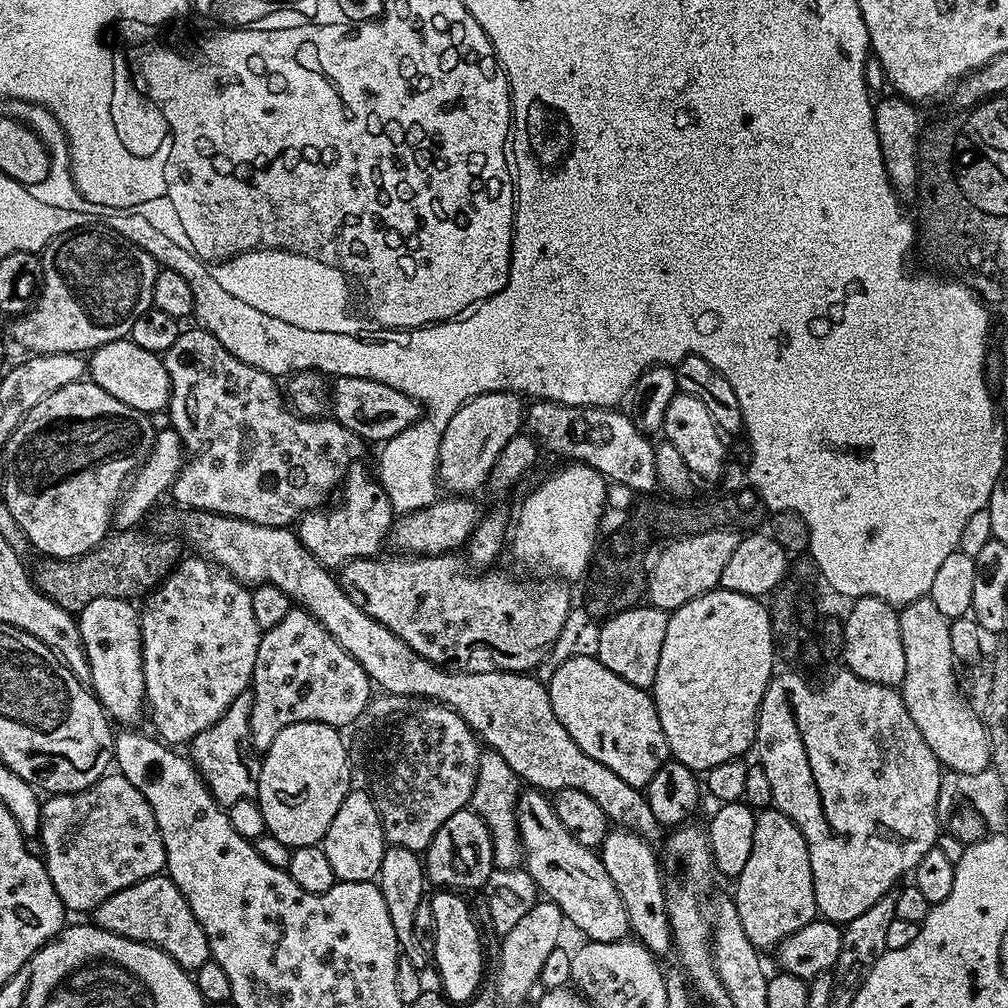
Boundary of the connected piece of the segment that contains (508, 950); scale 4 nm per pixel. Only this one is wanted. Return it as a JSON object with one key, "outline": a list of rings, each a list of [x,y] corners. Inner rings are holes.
{"outline":[[[544,898],[535,903],[517,923],[514,928],[502,936],[500,941],[500,973],[496,976],[495,995],[499,1003],[520,1004],[537,987],[542,966],[550,950],[554,950],[561,943],[560,931],[566,928],[566,921],[562,910],[551,900]]]}

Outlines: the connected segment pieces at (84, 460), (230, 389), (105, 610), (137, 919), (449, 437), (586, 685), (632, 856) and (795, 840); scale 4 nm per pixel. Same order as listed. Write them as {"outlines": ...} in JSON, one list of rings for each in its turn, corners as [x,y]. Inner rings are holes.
{"outlines":[[[[87,379],[79,380],[77,384],[70,386],[62,386],[62,390],[54,390],[50,398],[42,398],[42,402],[38,402],[38,406],[34,406],[34,410],[30,410],[30,414],[22,418],[18,430],[14,430],[14,434],[2,448],[2,458],[6,462],[6,494],[2,497],[2,502],[8,507],[10,514],[14,514],[14,522],[22,526],[22,530],[28,536],[29,545],[33,549],[37,548],[41,552],[41,557],[54,560],[73,560],[76,556],[86,554],[91,548],[96,548],[104,537],[109,535],[116,501],[120,499],[130,477],[150,454],[156,433],[151,426],[149,413],[134,410],[134,406],[126,406],[126,402],[118,402],[118,398],[106,394],[106,390]]],[[[192,326],[192,329],[181,331],[180,336],[170,346],[170,350],[162,353],[162,359],[166,366],[166,374],[170,374],[172,383],[172,393],[168,399],[167,411],[171,420],[171,428],[180,435],[180,441],[184,443],[186,459],[183,468],[176,476],[176,481],[170,489],[171,499],[176,499],[178,503],[184,504],[185,509],[199,510],[202,512],[215,512],[218,516],[236,516],[246,522],[254,522],[258,526],[274,526],[275,528],[286,528],[295,525],[305,512],[312,511],[313,508],[319,508],[329,503],[328,495],[335,493],[344,483],[353,464],[361,459],[366,448],[365,441],[361,440],[358,434],[346,430],[346,426],[339,424],[334,418],[309,418],[297,414],[286,403],[277,381],[270,374],[234,358],[231,348],[224,345],[222,340],[214,338],[206,329],[199,326]]],[[[94,598],[78,614],[80,637],[90,666],[90,688],[104,711],[122,726],[136,726],[146,716],[144,659],[140,649],[140,614],[131,600]]],[[[167,874],[151,876],[139,880],[134,886],[118,890],[118,894],[106,898],[92,909],[90,916],[99,928],[110,930],[122,938],[152,944],[174,958],[174,962],[178,962],[178,966],[190,974],[195,973],[210,958],[208,939],[198,918],[194,918],[194,910],[190,910],[186,898]]],[[[487,392],[467,400],[448,420],[436,459],[436,471],[443,491],[448,494],[476,494],[488,483],[494,462],[502,454],[502,446],[521,431],[526,404],[514,392]]],[[[595,656],[562,662],[546,685],[558,722],[566,726],[566,734],[578,742],[580,749],[590,754],[594,762],[610,766],[622,782],[647,789],[654,774],[670,759],[666,734],[662,734],[662,722],[658,722],[658,710],[651,695],[618,678],[614,670],[606,670]]],[[[616,826],[600,845],[598,855],[602,866],[606,866],[606,874],[610,874],[614,886],[618,886],[618,894],[622,894],[631,935],[654,954],[661,954],[672,948],[672,927],[664,901],[662,868],[658,863],[657,851],[655,854],[652,848],[653,845],[643,840],[637,832]]],[[[775,806],[756,812],[754,846],[750,846],[750,859],[742,866],[742,874],[735,876],[734,884],[742,930],[746,930],[746,938],[758,950],[775,950],[790,934],[817,919],[806,838],[796,823]]]]}

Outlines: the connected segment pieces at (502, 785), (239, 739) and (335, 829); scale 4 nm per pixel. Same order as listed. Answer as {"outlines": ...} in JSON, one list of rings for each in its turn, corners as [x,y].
{"outlines":[[[[491,750],[481,751],[480,765],[476,768],[476,785],[470,801],[471,811],[478,813],[486,822],[492,835],[494,864],[497,869],[519,869],[522,864],[520,847],[520,831],[516,821],[516,802],[520,798],[522,781],[520,777],[506,766],[506,758],[502,758]]],[[[251,691],[238,694],[238,698],[230,702],[230,710],[226,710],[226,714],[222,714],[222,718],[214,722],[214,726],[202,730],[202,734],[198,734],[190,742],[190,759],[196,773],[203,778],[210,794],[222,806],[257,799],[261,761],[250,738],[251,709]]],[[[349,790],[346,798],[342,798],[342,806],[338,806],[338,814],[334,814],[334,822],[330,822],[330,830],[326,830],[322,841],[326,859],[330,861],[337,881],[375,881],[382,866],[382,854],[386,847],[382,818],[374,806],[371,791],[356,791]]]]}

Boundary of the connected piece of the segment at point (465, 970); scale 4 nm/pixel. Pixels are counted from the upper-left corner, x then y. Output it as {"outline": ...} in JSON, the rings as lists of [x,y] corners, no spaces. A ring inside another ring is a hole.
{"outline":[[[438,890],[429,899],[433,920],[434,962],[443,995],[454,1004],[467,1003],[477,995],[482,980],[482,944],[480,932],[467,902],[454,890]]]}

